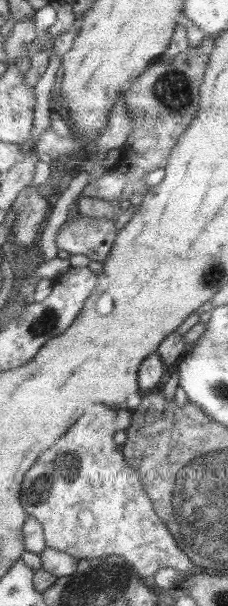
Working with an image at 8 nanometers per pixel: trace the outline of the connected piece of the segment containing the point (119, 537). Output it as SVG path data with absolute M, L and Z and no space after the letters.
M93 404L87 406L80 417L54 443L40 453L33 466L23 475L19 502L27 516L42 527L44 545L54 551L65 553L78 561L99 559L115 555L125 561L141 580L152 577L157 570L170 568L181 577L189 576L191 561L177 547L174 537L153 511L151 500L143 492L136 471L125 462L120 448L113 442L117 430L125 430L130 425L129 411L118 407Z

